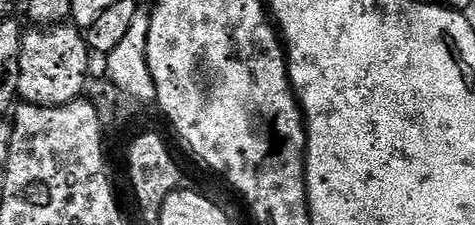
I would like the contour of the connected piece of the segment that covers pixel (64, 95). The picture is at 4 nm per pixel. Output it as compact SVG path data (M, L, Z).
M51 24L46 28L31 28L24 33L19 48L19 93L24 103L32 106L67 106L84 93L87 86L87 69L93 55L87 49L87 39L80 27L74 24Z

